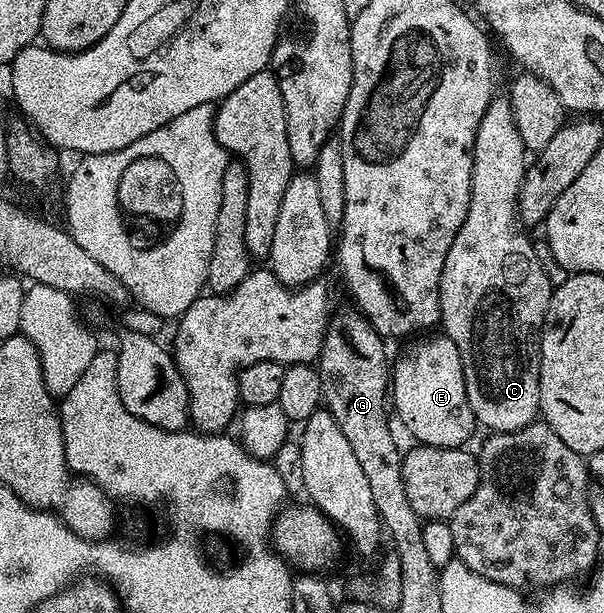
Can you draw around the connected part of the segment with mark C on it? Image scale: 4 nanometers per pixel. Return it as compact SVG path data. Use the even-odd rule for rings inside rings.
M496 94L489 109L485 109L485 117L481 117L481 125L477 125L475 138L475 156L473 157L473 177L471 178L471 196L469 209L461 229L457 229L457 237L453 237L453 245L449 245L449 253L445 253L445 269L441 269L441 285L439 286L439 313L441 327L446 336L457 345L463 358L464 381L467 386L468 403L475 415L475 422L480 428L488 427L488 432L516 431L525 429L525 425L536 422L539 415L539 360L537 358L537 340L541 328L547 318L547 310L551 304L553 290L549 277L545 277L545 269L541 269L541 261L537 261L537 253L532 236L527 236L524 224L519 221L519 190L527 172L529 152L521 141L521 133L517 133L517 125L513 121L511 100L506 94Z

